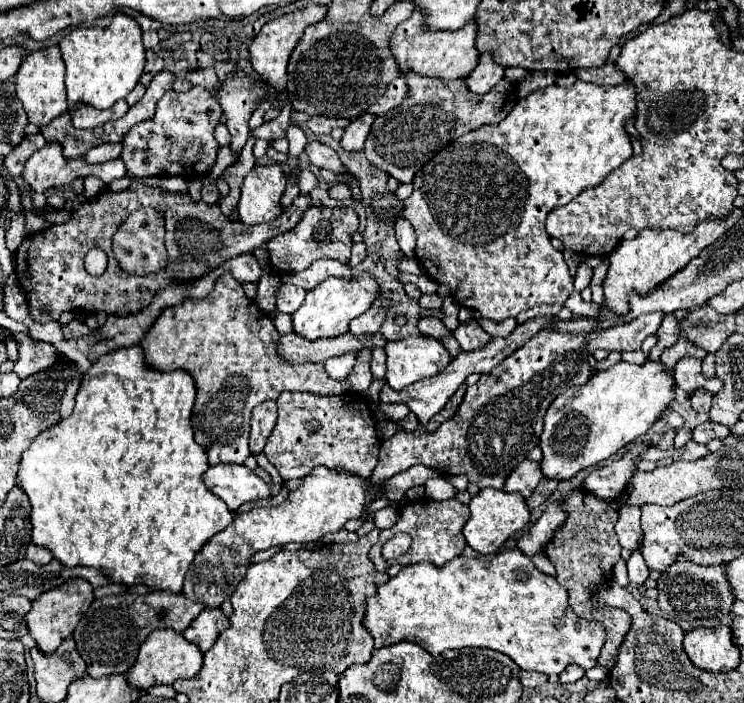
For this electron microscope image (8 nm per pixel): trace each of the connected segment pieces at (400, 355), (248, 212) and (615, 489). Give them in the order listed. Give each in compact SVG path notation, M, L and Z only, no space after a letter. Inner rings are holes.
M409 336L397 342L387 342L385 354L385 380L393 390L403 390L417 380L439 374L451 360L443 342L429 336Z
M279 164L255 166L241 186L239 220L243 224L271 222L283 212L281 194L285 190L285 172Z
M636 445L621 459L595 468L583 482L585 490L595 498L617 498L623 492L627 480L635 473L637 456L645 452L649 445Z

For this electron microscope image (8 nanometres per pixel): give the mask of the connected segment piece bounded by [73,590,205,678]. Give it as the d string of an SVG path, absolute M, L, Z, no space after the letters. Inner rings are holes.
M155 590L151 594L125 594L125 596L107 596L97 598L91 608L81 616L73 632L73 640L77 642L77 650L87 664L87 674L91 678L101 678L109 674L125 674L143 644L143 640L157 628L173 628L183 632L193 618L205 606L197 606L197 602L189 602L183 592Z

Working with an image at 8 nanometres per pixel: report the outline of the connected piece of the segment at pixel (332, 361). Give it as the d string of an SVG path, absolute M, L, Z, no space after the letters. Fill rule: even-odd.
M347 352L347 354L341 354L341 356L335 356L335 358L329 358L325 362L325 370L331 378L335 380L345 380L347 374L351 372L355 364L355 352Z

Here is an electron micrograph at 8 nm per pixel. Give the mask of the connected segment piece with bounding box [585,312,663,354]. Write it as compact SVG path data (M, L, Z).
M653 312L653 314L645 314L629 324L623 326L615 326L615 328L607 328L601 330L601 334L593 332L585 342L589 346L589 352L593 354L597 348L605 348L605 350L639 350L641 342L655 334L657 328L661 326L663 314Z

